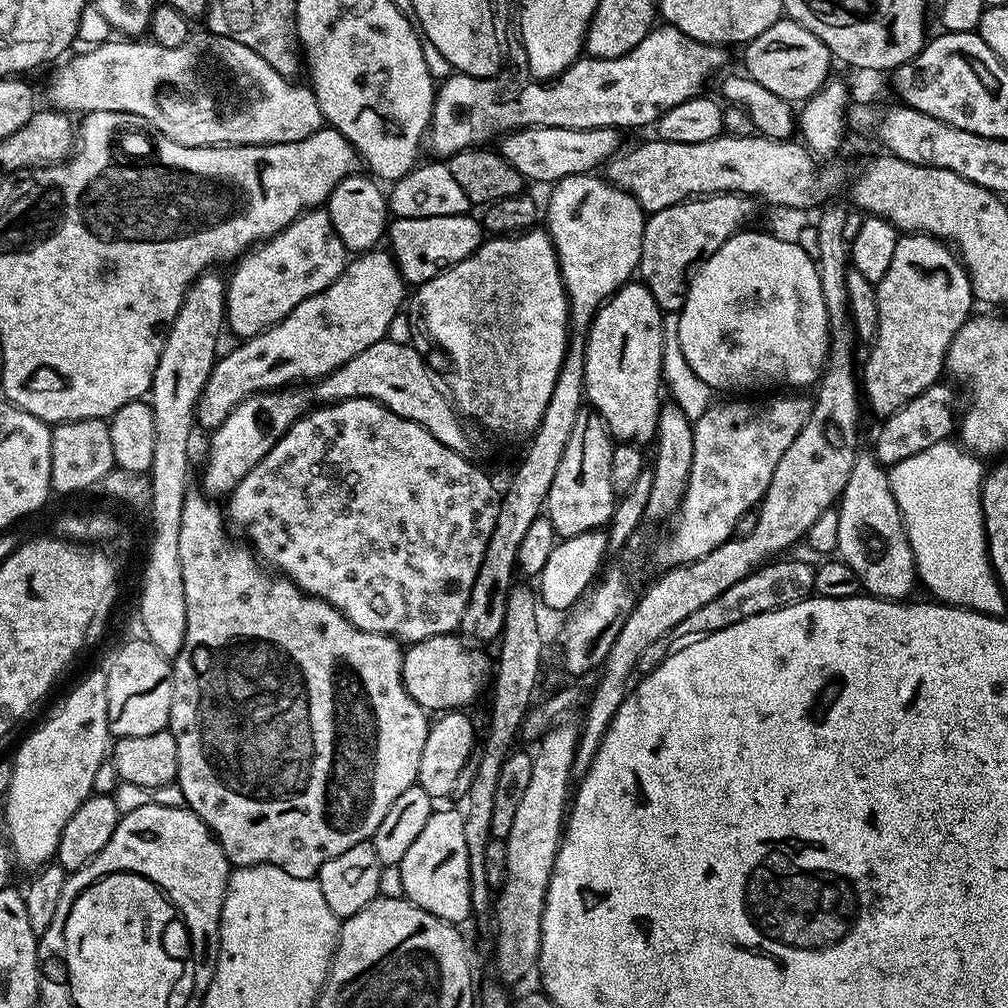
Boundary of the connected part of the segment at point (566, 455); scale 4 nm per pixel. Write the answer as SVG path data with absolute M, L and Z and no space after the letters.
M581 410L574 421L574 430L570 430L570 439L566 441L566 450L562 454L562 462L558 462L558 474L554 474L554 482L550 486L550 494L546 505L546 514L554 526L557 537L577 536L587 532L603 529L612 519L616 508L618 494L614 486L610 486L610 458L614 447L614 438L608 432L606 422L594 410Z

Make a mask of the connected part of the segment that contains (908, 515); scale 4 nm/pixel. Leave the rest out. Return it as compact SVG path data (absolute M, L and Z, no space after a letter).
M945 442L922 450L922 454L914 454L914 458L906 458L906 462L891 465L887 474L904 515L919 583L925 584L939 603L1003 617L1006 593L1000 589L992 571L988 537L984 535L980 490L986 468L980 464L983 463L959 443Z

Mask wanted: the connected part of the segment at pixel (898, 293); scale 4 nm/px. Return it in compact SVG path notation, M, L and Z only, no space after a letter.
M927 234L900 236L890 270L876 284L876 297L878 326L864 376L862 372L862 390L873 412L883 418L941 379L950 342L970 319L974 297L959 255L945 241Z

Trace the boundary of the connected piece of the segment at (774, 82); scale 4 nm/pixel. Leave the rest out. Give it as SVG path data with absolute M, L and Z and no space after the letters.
M782 18L774 22L774 26L762 30L758 38L743 45L742 52L745 68L743 71L748 79L758 82L758 86L763 86L765 90L778 94L778 98L789 102L810 99L833 75L834 57L826 42L822 42L818 34L806 30L806 26L796 20Z

